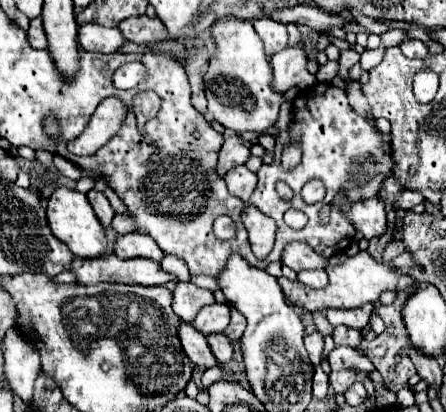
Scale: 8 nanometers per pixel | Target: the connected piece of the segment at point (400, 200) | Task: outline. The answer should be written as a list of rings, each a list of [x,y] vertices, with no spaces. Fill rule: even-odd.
[[[402,190],[400,196],[396,198],[394,206],[396,206],[396,208],[402,208],[402,210],[410,210],[410,208],[414,208],[416,204],[422,204],[422,202],[424,202],[422,194],[418,194],[418,192],[410,192],[410,190]]]

